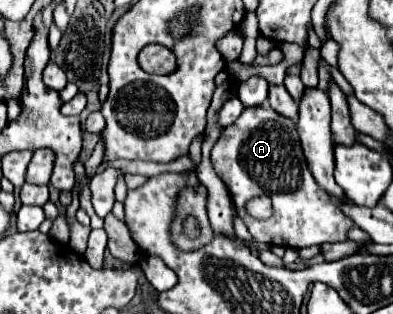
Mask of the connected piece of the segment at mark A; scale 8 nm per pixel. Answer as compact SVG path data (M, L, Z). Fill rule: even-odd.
M263 106L245 108L243 114L235 120L235 124L227 126L221 132L219 140L215 142L215 146L211 150L211 162L213 162L215 172L219 174L219 178L225 182L227 190L231 192L239 216L243 218L245 226L249 228L251 236L257 242L289 246L289 248L305 248L305 246L315 246L315 244L323 244L323 242L347 242L349 240L347 232L355 226L353 220L349 220L349 216L345 216L341 212L341 208L337 204L333 204L329 200L329 196L325 196L325 192L321 192L321 188L317 188L317 184L305 164L305 156L303 156L303 150L299 144L295 124L291 120L285 120L283 116L277 116L277 112L273 112L271 108L263 108ZM257 196L271 198L273 214L267 220L257 220L257 218L249 216L245 210L245 204Z

